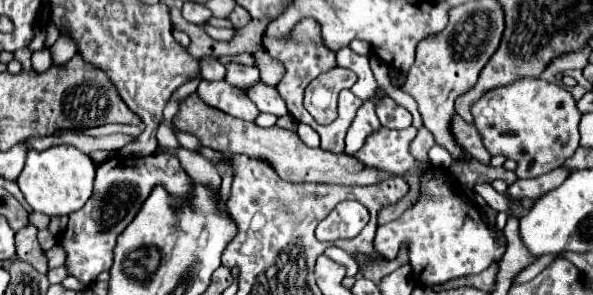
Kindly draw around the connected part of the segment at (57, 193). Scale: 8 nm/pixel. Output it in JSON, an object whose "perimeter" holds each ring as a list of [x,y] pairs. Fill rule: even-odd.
{"perimeter":[[[51,146],[45,152],[37,150],[29,152],[17,184],[35,212],[47,216],[63,216],[83,208],[83,204],[91,198],[93,180],[95,180],[95,164],[87,154],[83,154],[75,146]]]}

